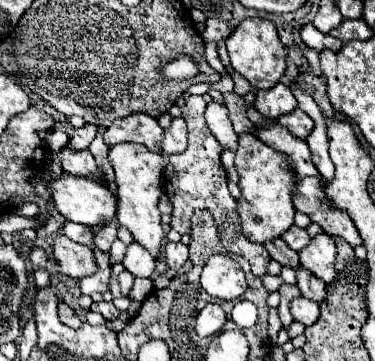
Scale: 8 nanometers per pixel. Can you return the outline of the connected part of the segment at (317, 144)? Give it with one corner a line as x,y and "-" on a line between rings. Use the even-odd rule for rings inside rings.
316,115
314,123
316,123
314,133
306,139
306,143
310,145
312,161
314,161
316,169
322,173
322,177
326,181
332,181
334,179
334,163
328,155
328,137
326,137
326,127
324,127
324,121
322,121
322,115

